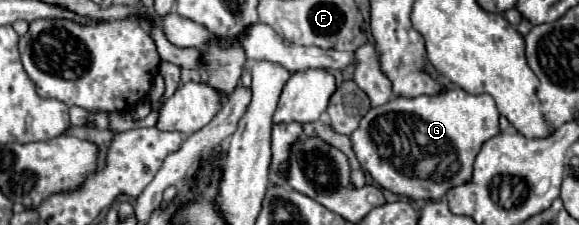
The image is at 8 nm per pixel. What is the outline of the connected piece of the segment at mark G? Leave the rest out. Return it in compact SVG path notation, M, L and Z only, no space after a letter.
M456 87L442 95L418 95L414 99L394 97L380 107L372 107L350 139L362 169L368 171L382 189L414 201L442 199L450 187L460 187L470 181L470 171L474 169L474 159L482 149L482 143L500 133L498 117L500 113L490 95L470 95Z

